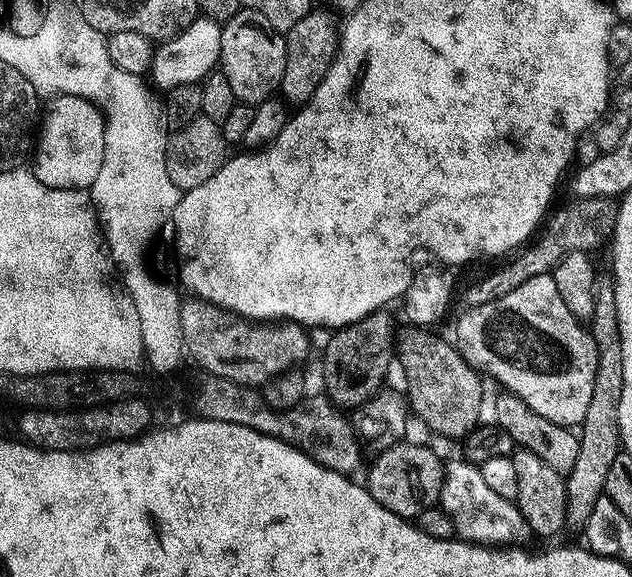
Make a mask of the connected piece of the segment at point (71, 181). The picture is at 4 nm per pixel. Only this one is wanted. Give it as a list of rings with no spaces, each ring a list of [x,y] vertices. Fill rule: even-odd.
[[[58,94],[50,97],[49,111],[39,122],[39,137],[35,142],[37,167],[31,173],[47,188],[88,191],[95,184],[101,167],[103,114],[94,103],[79,96]]]

